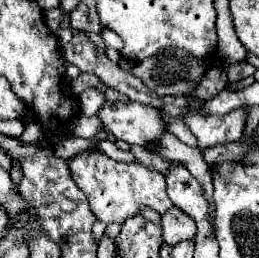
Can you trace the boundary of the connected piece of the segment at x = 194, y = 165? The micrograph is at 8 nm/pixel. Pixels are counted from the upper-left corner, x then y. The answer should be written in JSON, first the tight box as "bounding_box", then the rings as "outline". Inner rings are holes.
{"bounding_box":[156,133,214,217],"outline":[[[172,133],[162,135],[160,145],[156,147],[156,153],[162,155],[164,159],[170,161],[180,161],[188,165],[188,171],[198,179],[198,183],[202,185],[206,199],[210,201],[212,207],[212,217],[214,217],[214,203],[212,203],[212,175],[210,175],[210,167],[204,163],[200,149],[192,149],[186,143],[182,143],[180,139],[176,139]]]}

